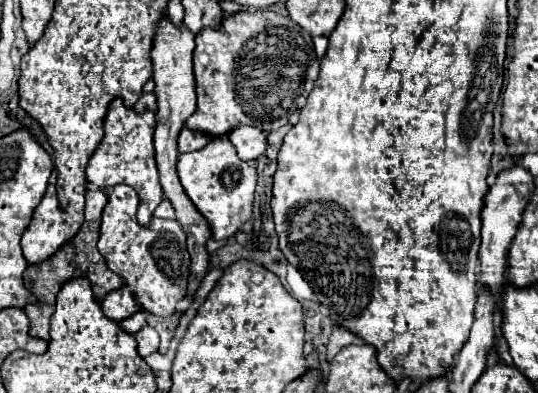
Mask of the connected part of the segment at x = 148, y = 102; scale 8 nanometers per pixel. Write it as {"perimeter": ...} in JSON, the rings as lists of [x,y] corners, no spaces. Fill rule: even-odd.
{"perimeter":[[[143,93],[143,97],[135,103],[135,111],[137,113],[145,113],[147,109],[155,111],[155,103],[157,103],[157,99],[155,99],[153,93]]]}

